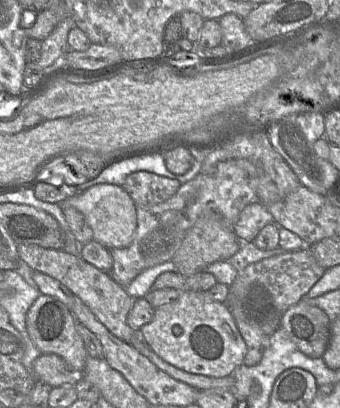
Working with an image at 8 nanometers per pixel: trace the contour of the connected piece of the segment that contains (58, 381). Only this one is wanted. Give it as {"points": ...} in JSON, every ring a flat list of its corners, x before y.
{"points":[[42,353,33,362,36,380,40,380,51,388,62,385,75,385,77,373,72,371,58,355]]}

